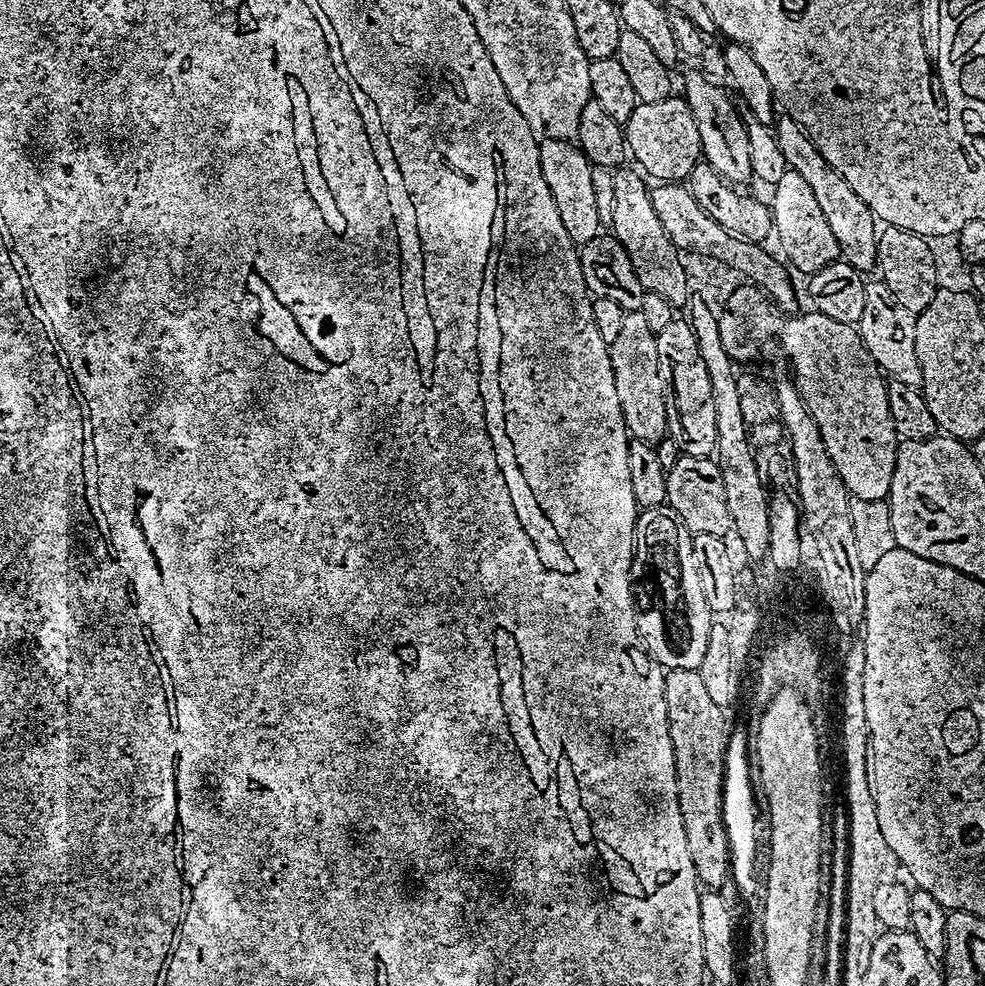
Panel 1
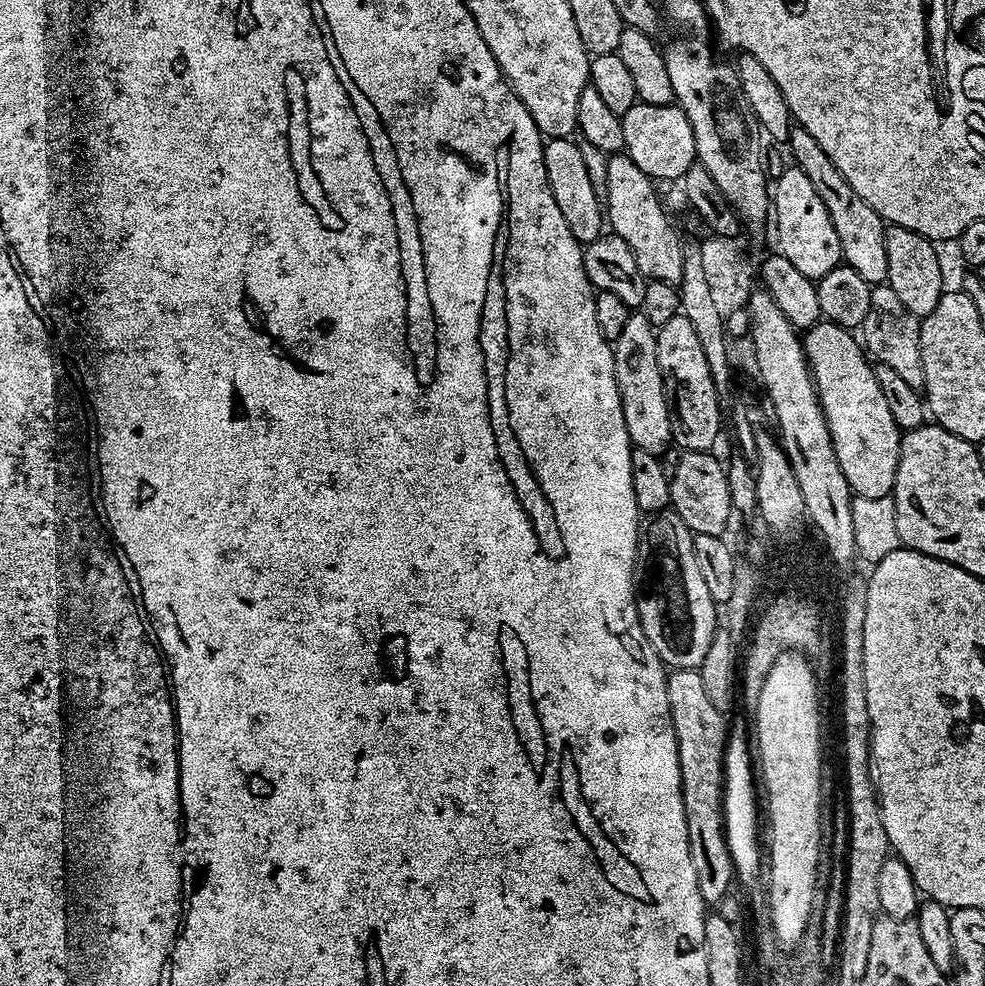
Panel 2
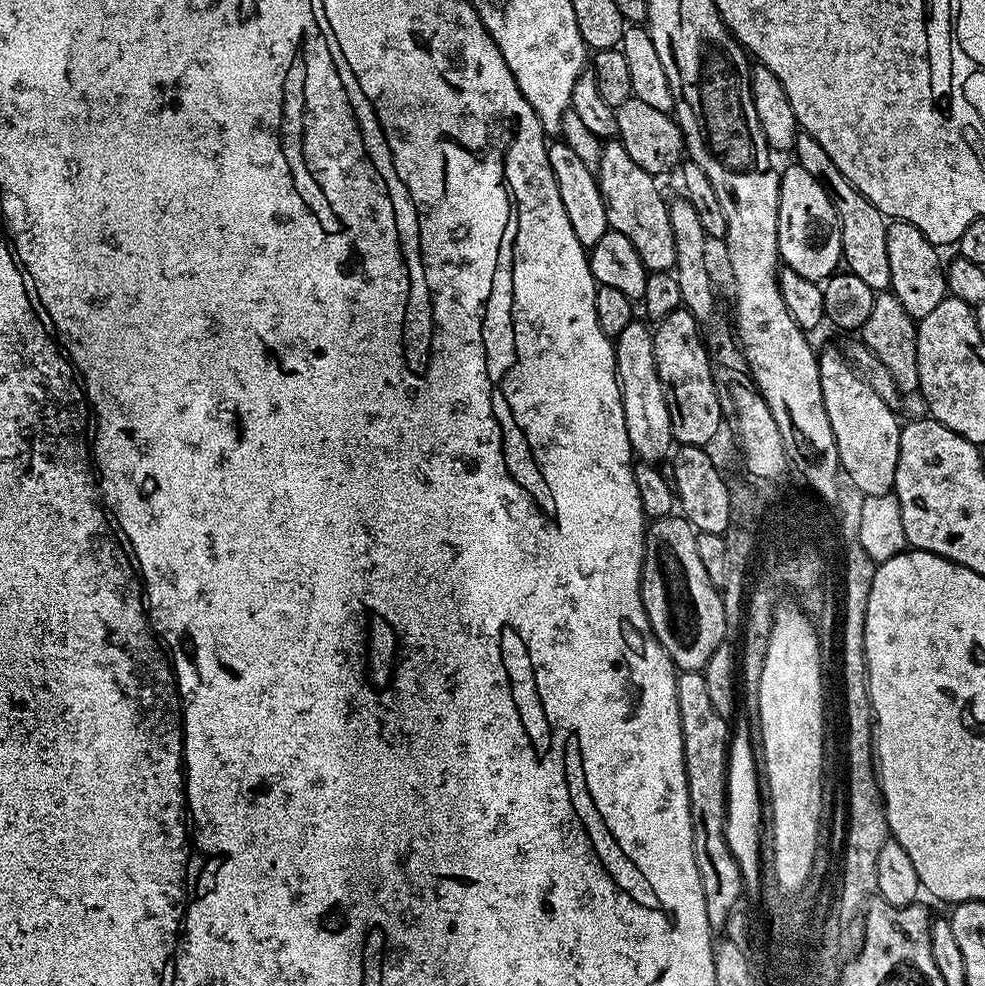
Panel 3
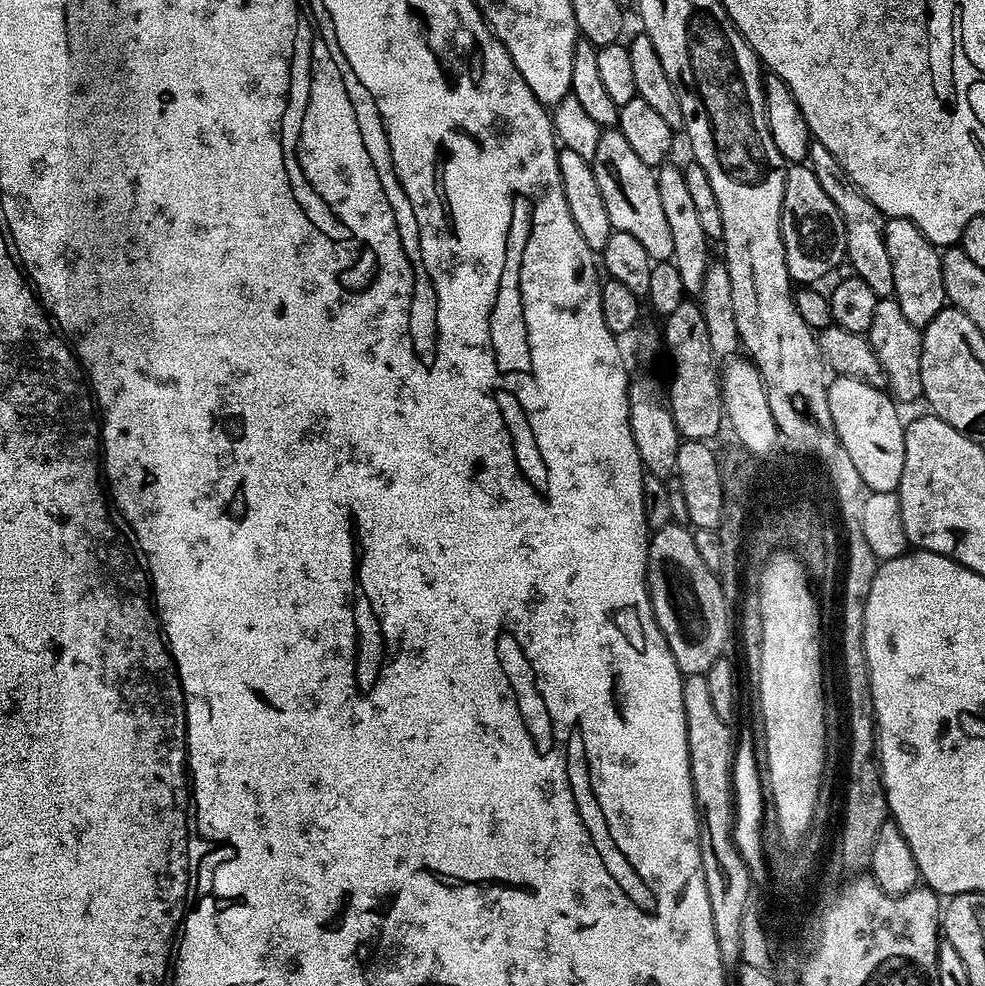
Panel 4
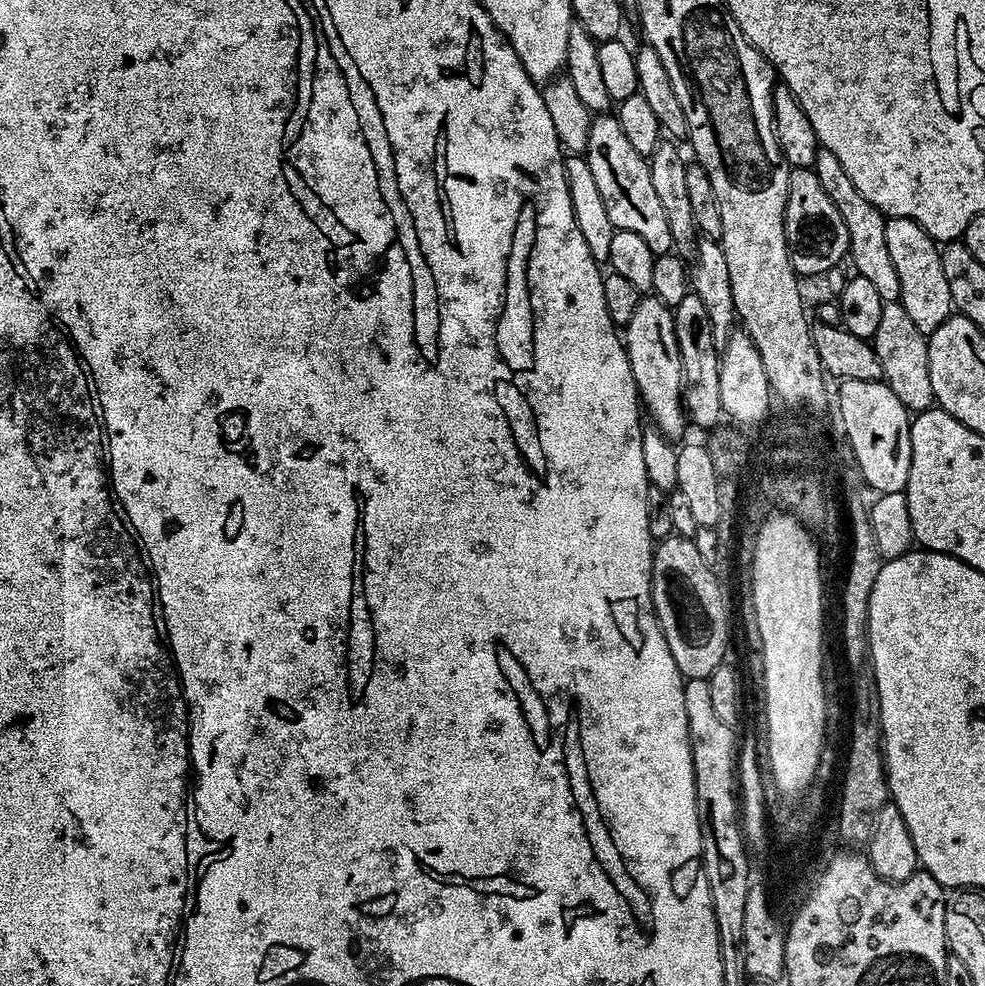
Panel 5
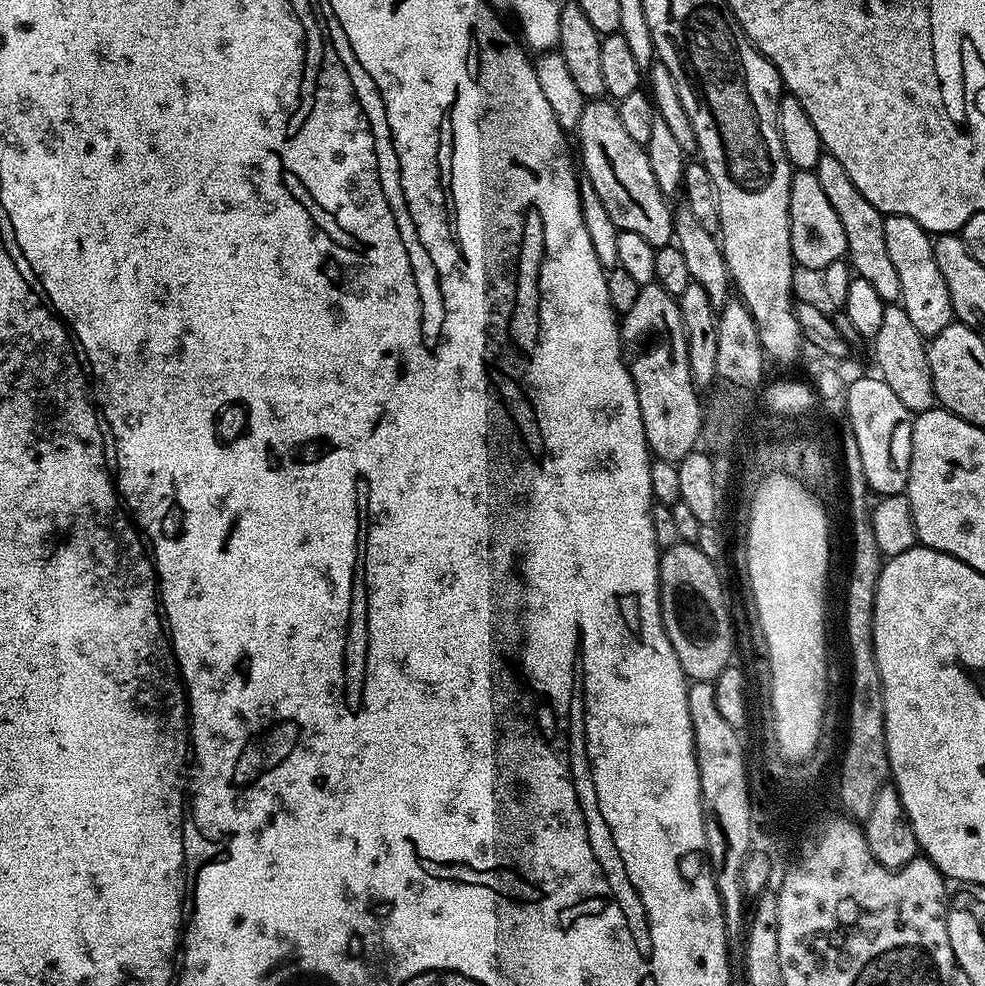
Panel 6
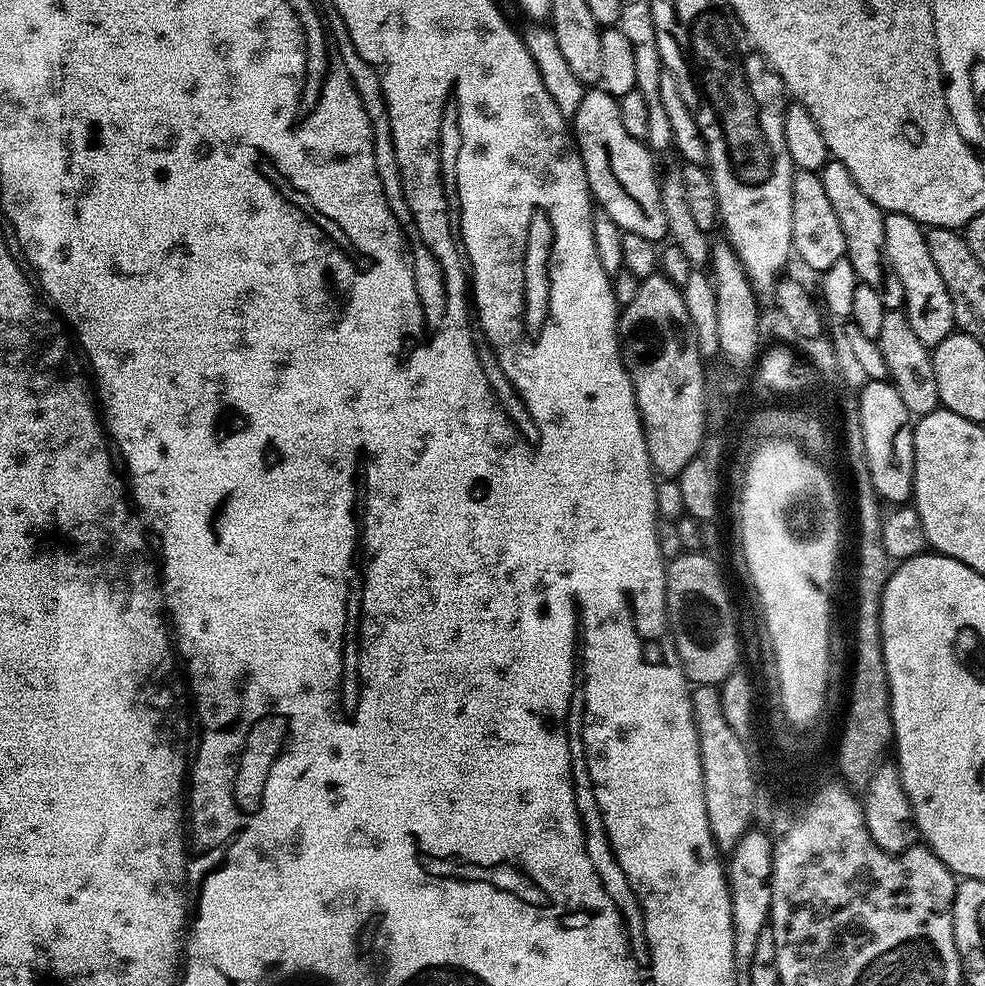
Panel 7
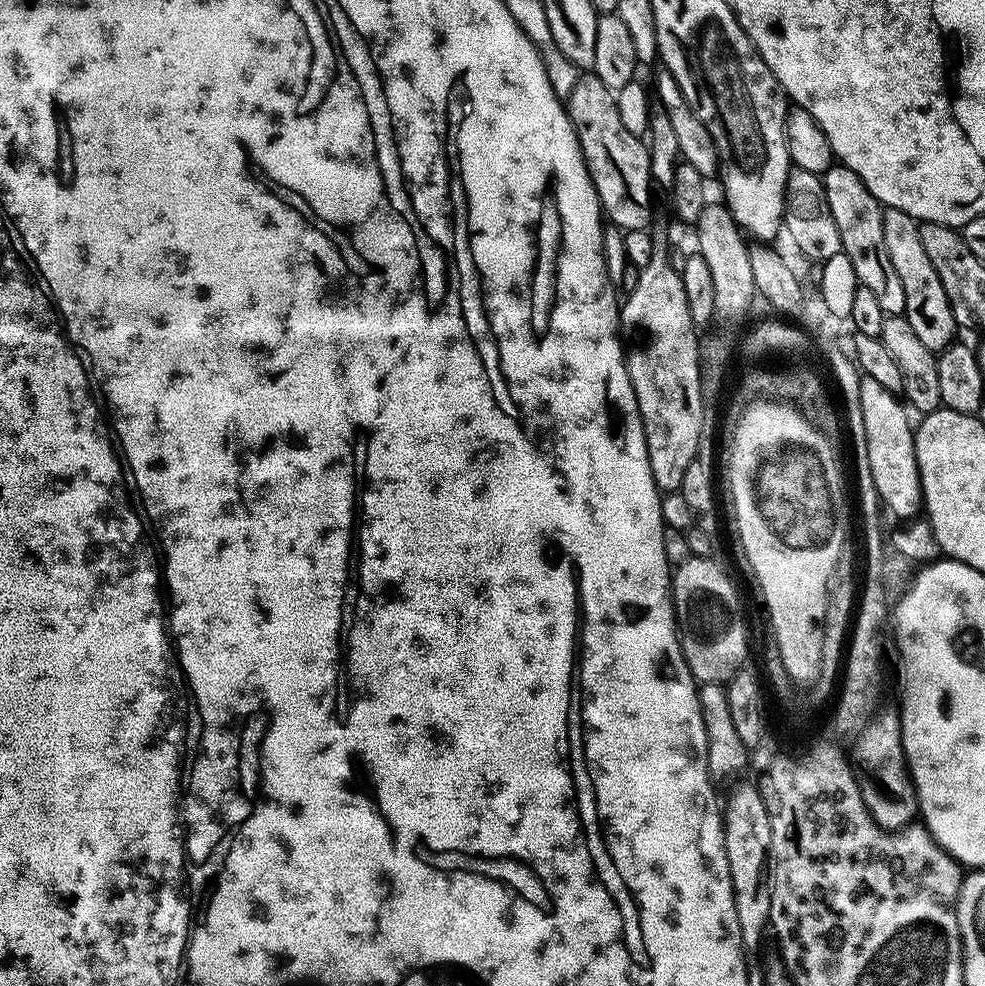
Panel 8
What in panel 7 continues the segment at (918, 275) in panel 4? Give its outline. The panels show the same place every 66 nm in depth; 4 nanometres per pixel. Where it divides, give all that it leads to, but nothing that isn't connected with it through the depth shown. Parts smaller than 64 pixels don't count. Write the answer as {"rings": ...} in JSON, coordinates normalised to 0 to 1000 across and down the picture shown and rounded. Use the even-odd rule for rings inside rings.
{"rings":[[[915,215],[901,216],[897,228],[899,262],[908,278],[912,278],[912,286],[916,286],[918,295],[916,314],[921,318],[928,339],[932,339],[932,343],[936,343],[938,349],[949,351],[969,336],[971,324],[964,298],[960,294],[960,286],[956,286],[956,278],[952,278],[952,270],[948,270],[948,262],[944,262],[944,249],[939,232],[931,223]]]}

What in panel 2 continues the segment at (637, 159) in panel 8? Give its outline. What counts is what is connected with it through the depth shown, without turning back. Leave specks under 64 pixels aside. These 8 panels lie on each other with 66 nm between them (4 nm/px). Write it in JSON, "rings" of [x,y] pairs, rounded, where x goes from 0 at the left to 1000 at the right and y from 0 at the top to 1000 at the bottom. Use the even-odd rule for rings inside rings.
{"rings":[[[621,156],[617,158],[615,168],[615,223],[620,234],[640,249],[644,258],[644,266],[648,266],[648,274],[654,279],[655,285],[674,286],[683,290],[689,289],[692,282],[692,266],[694,265],[695,244],[690,243],[684,228],[678,224],[678,219],[674,216],[674,211],[670,208],[670,203],[666,200],[667,188],[661,178],[652,176],[648,168],[636,156]]]}

